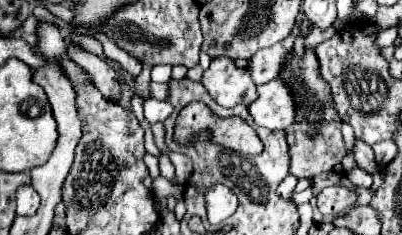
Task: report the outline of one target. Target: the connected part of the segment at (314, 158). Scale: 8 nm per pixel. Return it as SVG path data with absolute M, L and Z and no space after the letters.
M305 47L303 57L291 51L289 59L279 71L279 79L291 89L295 97L295 123L291 129L285 129L291 157L289 173L297 179L311 179L319 173L331 171L333 165L347 155L347 149L341 137L341 117L335 113L335 105L331 105L331 87L319 75L319 61L315 61L315 51Z

